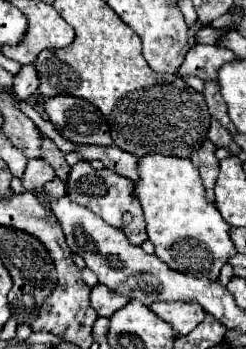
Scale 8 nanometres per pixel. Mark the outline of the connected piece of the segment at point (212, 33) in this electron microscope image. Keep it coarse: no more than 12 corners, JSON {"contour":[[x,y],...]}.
{"contour":[[205,26],[196,34],[196,44],[214,44],[225,28]]}

